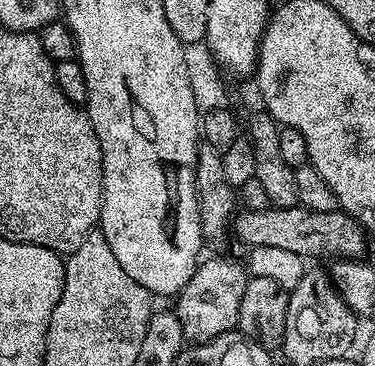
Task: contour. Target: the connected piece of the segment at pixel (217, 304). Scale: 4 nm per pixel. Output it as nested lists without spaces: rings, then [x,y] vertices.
[[[207,258],[197,265],[194,276],[190,276],[188,283],[180,289],[174,305],[185,339],[193,343],[208,342],[214,336],[222,336],[239,327],[242,292],[246,292],[250,277],[241,259],[239,262],[236,258]]]

